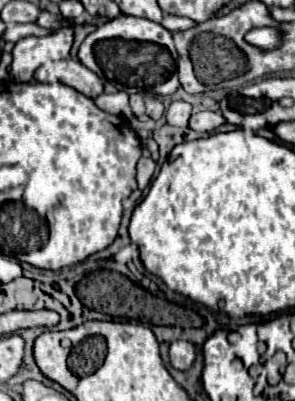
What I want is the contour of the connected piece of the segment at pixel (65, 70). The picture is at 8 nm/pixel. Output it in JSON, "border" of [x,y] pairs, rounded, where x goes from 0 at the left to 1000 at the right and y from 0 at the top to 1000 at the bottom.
{"border":[[[210,147],[210,152],[163,152],[142,167],[122,172],[115,197],[136,207],[217,207],[231,217],[251,217],[258,227],[285,232],[292,242],[319,247],[332,242],[346,222],[346,202],[325,182],[292,172],[264,147]]]}

